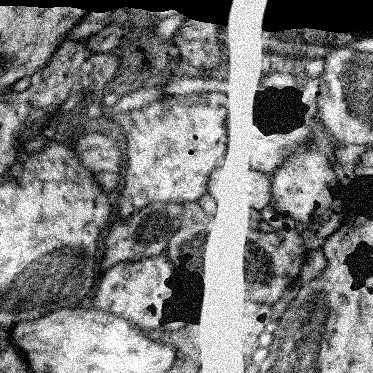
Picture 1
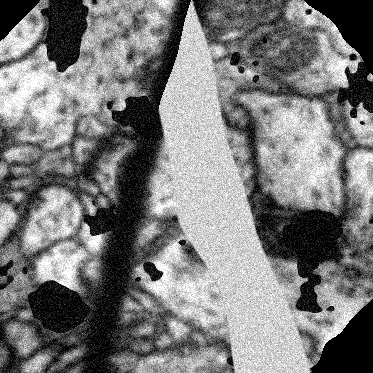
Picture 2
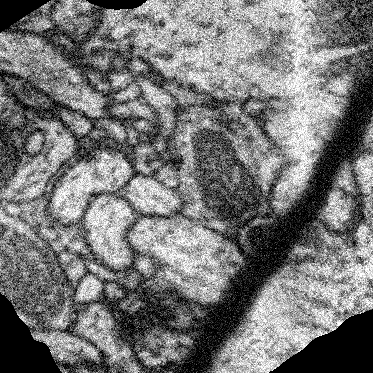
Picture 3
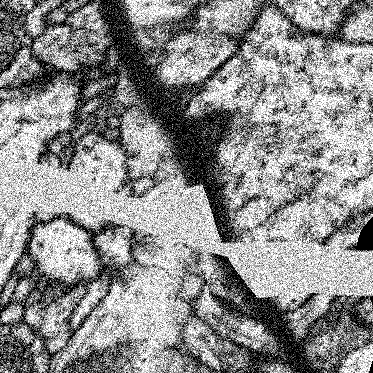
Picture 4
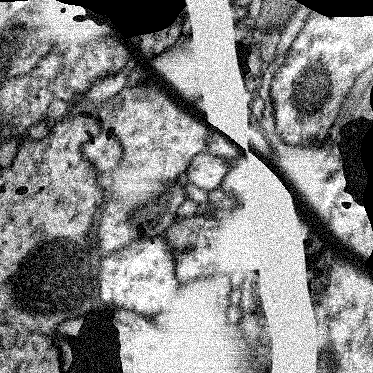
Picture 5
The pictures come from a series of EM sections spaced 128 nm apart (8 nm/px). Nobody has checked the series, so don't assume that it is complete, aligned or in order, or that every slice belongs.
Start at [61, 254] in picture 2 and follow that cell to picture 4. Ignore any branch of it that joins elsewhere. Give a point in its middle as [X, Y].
[63, 247]

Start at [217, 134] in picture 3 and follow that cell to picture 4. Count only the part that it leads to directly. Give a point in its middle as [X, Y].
[153, 137]

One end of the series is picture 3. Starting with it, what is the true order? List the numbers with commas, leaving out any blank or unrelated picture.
3, 2, 1, 5, 4

